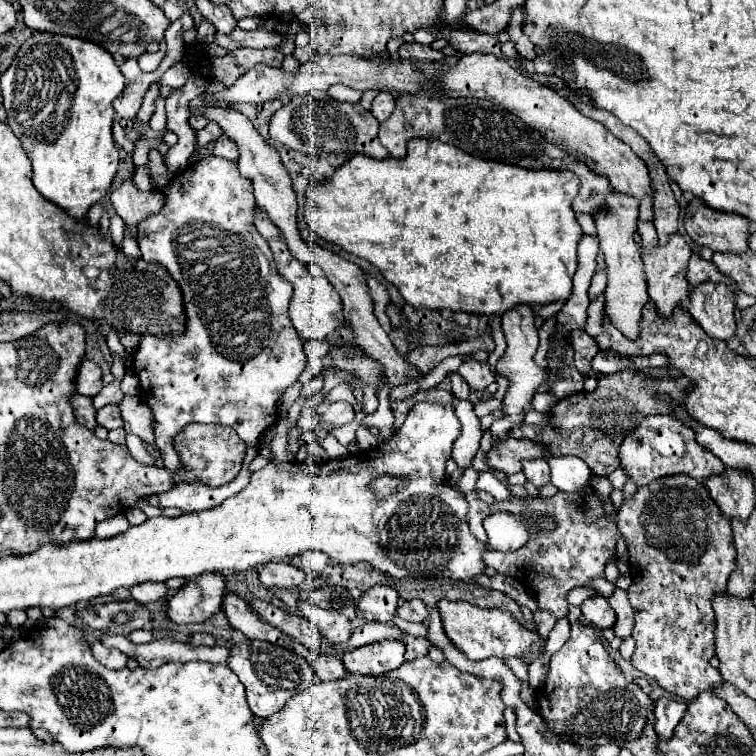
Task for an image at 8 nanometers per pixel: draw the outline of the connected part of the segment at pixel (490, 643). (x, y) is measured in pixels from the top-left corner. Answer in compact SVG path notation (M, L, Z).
M440 600L436 606L440 610L440 616L442 616L444 630L446 630L448 638L470 660L486 660L488 656L498 656L498 658L516 656L516 658L522 658L526 652L538 652L544 646L536 632L526 630L506 610L486 610L486 608L472 606L468 602L450 602L450 600Z

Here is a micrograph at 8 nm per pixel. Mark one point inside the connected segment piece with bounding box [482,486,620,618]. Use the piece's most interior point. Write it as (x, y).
(574, 555)

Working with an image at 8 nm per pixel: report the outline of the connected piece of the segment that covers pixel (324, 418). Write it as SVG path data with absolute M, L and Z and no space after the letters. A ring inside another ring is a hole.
M322 402L318 408L316 408L316 416L320 422L326 422L334 428L338 426L344 426L348 422L354 420L354 406L350 402Z

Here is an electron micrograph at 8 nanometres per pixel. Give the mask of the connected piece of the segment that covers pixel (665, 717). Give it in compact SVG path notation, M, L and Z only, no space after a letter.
M660 698L654 702L654 730L660 740L668 740L674 734L674 728L686 714L686 708L686 702L676 702L672 698Z

